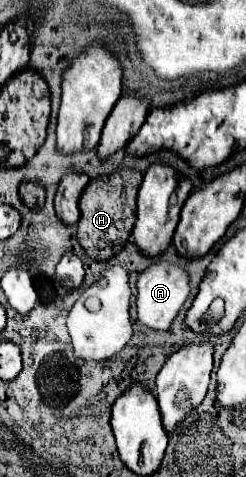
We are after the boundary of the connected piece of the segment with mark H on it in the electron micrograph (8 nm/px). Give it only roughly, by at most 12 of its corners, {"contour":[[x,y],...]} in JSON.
{"contour":[[141,172],[91,180],[79,200],[77,240],[111,260],[137,218]]}

